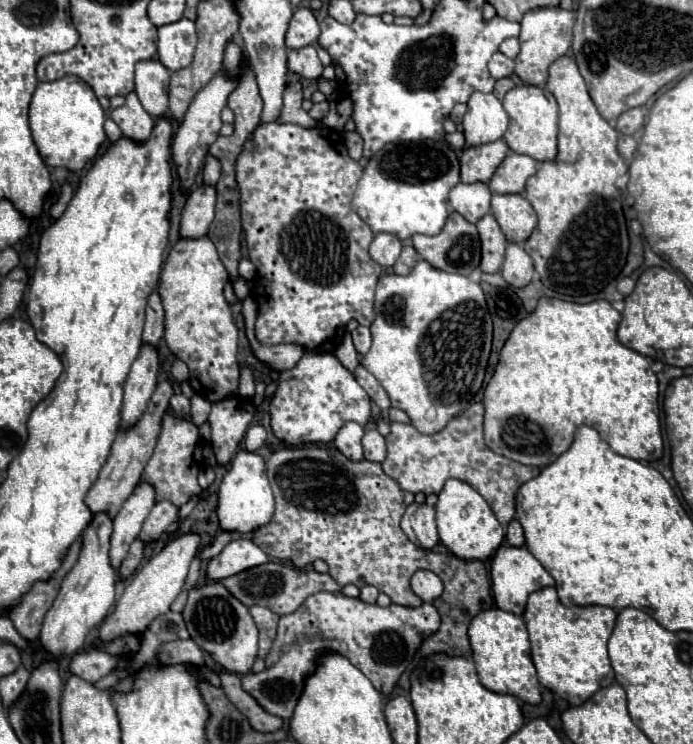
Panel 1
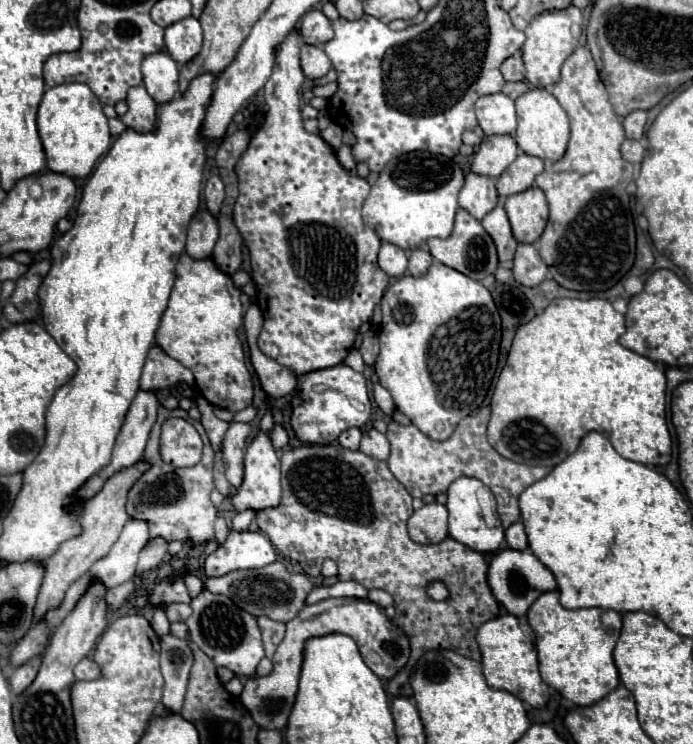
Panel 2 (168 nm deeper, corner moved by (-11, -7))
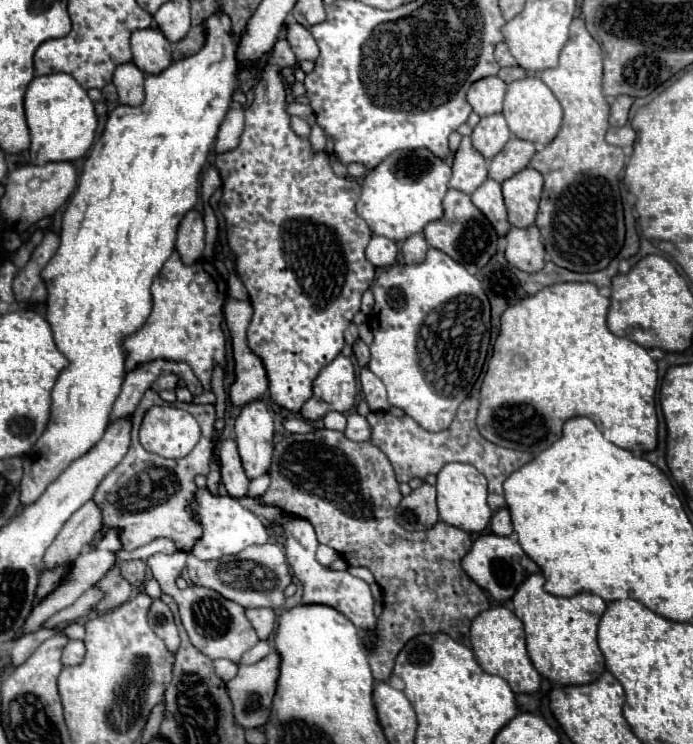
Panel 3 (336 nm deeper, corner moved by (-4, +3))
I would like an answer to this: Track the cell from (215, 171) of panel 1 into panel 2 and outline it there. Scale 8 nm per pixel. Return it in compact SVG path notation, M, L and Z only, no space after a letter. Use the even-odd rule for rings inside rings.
M218 174L210 176L204 188L204 198L206 198L206 206L208 210L212 210L212 214L218 214L222 200L224 200L224 182L220 180Z

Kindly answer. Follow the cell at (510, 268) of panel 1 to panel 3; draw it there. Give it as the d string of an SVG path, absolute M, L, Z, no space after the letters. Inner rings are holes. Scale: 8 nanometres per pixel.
M511 228L507 232L505 258L511 266L523 272L539 272L545 266L545 246L539 228Z

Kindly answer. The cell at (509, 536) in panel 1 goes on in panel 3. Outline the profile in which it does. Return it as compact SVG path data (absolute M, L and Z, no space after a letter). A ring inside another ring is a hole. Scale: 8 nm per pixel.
M499 508L493 518L491 518L491 530L499 536L511 536L513 534L513 524L507 508Z

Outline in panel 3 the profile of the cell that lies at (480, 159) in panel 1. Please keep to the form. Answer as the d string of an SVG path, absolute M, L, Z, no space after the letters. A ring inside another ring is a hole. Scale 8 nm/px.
M491 114L491 116L481 118L481 122L473 128L471 140L473 140L473 146L485 158L493 158L497 152L501 152L501 148L509 140L509 136L511 134L509 134L503 114Z

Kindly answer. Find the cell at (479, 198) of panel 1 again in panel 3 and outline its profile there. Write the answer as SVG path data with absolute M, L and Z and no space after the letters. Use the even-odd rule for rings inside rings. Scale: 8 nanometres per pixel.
M463 136L455 158L453 158L453 174L451 174L451 188L457 188L465 194L473 194L487 178L487 168L489 162L487 158L483 158L483 154L479 154L469 136Z

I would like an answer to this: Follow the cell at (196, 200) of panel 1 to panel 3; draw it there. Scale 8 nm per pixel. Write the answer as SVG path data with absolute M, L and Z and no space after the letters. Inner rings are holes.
M189 210L179 224L175 250L179 252L183 264L195 264L205 248L205 224L197 210Z

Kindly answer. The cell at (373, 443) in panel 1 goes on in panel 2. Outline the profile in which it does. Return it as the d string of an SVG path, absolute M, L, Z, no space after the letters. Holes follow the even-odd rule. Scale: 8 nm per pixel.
M370 430L364 434L362 442L360 442L360 452L376 458L376 460L388 460L390 456L390 442L386 438L386 434L378 432L378 430Z

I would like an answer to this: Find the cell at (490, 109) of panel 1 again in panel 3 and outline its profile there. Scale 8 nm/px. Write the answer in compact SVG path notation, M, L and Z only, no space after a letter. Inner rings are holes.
M487 76L471 84L467 92L467 102L471 104L473 112L477 112L481 118L501 112L503 98L505 98L507 84L497 76Z

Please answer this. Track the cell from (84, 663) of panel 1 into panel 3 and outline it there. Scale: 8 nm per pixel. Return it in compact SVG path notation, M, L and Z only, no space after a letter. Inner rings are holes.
M71 640L71 642L67 642L67 646L63 648L61 664L63 664L63 666L81 664L83 656L85 656L85 644L83 644L81 640Z

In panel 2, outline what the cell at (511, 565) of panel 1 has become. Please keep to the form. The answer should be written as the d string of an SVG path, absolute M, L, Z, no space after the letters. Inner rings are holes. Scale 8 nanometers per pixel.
M500 550L494 554L490 568L488 568L488 584L492 586L492 592L496 600L514 616L526 616L530 606L536 602L536 598L544 592L556 590L554 574L528 550Z

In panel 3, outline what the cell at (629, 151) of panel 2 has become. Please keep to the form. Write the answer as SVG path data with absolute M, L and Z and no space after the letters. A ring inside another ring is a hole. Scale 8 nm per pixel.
M629 124L621 126L621 128L609 128L605 140L613 146L631 146L635 142L635 132Z

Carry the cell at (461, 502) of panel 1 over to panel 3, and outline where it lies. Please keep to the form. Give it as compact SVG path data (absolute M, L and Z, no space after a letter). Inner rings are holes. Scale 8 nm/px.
M451 462L445 464L437 474L437 510L439 518L455 528L465 528L467 532L483 532L491 520L491 508L487 506L487 480L471 464Z

